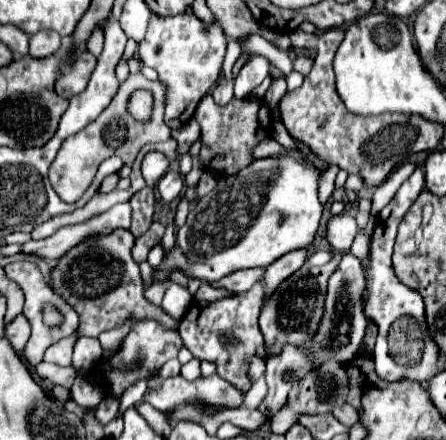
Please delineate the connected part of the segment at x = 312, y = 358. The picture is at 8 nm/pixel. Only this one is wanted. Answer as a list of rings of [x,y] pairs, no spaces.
[[[346,251],[342,255],[338,269],[328,279],[324,315],[320,319],[320,325],[316,329],[314,337],[308,339],[304,345],[284,345],[278,355],[268,357],[268,363],[266,363],[268,395],[258,407],[264,415],[268,415],[268,417],[276,415],[280,411],[280,407],[286,405],[288,391],[292,389],[292,385],[296,381],[304,379],[308,373],[318,371],[320,365],[324,365],[326,361],[334,359],[340,363],[348,363],[350,359],[354,359],[358,355],[358,349],[360,349],[362,337],[364,337],[364,329],[368,323],[368,319],[364,315],[364,307],[362,307],[362,291],[364,291],[362,263],[350,251]]]

